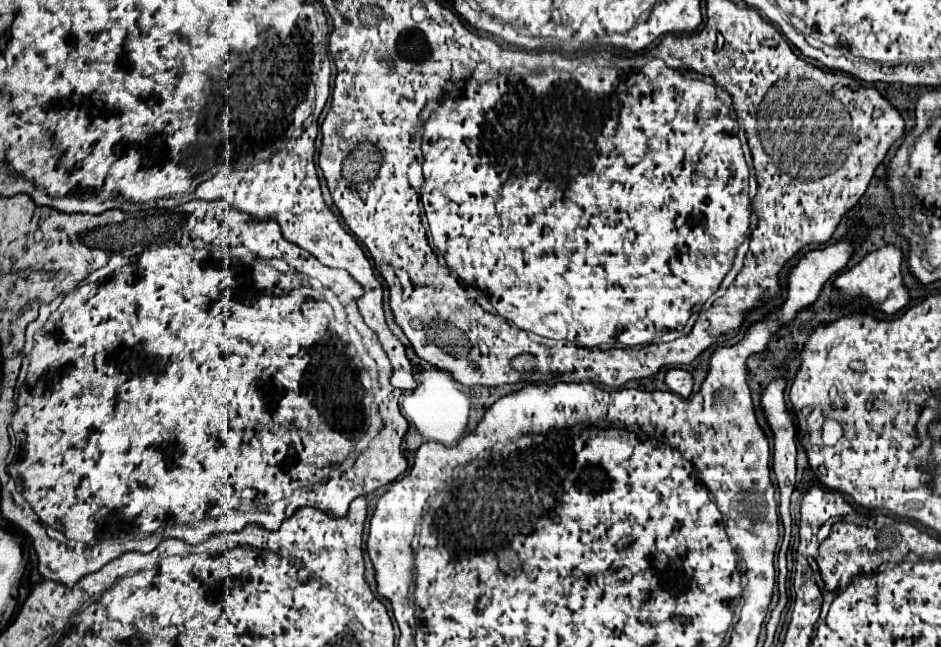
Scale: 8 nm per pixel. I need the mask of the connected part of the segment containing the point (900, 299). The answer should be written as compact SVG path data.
M885 244L883 248L867 254L859 264L855 264L851 270L839 274L833 282L833 286L839 290L839 294L833 294L833 302L847 302L855 296L865 296L871 300L871 304L885 314L895 314L909 302L909 288L903 284L903 274L901 274L901 264L903 264L903 250L895 244Z

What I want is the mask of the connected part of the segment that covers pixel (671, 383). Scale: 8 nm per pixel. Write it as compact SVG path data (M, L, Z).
M671 368L671 370L665 372L665 384L669 386L671 392L687 398L691 394L691 388L693 388L693 378L687 370Z

